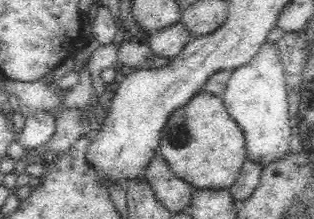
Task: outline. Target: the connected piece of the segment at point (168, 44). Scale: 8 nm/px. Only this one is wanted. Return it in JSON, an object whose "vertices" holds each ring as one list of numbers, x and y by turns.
{"vertices":[[178,21,167,27,152,30,148,35,150,47,158,57,174,58,192,40,193,34]]}

